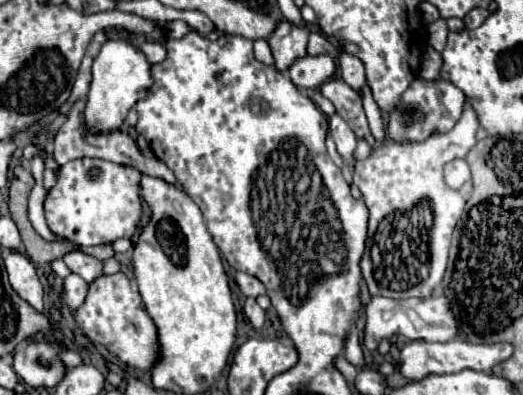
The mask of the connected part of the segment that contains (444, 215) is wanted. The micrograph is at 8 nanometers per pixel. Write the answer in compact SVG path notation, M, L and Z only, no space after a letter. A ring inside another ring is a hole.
M466 101L464 113L452 131L430 135L426 141L420 141L420 143L416 141L382 143L374 147L370 159L356 161L354 183L362 191L364 203L370 211L366 249L360 261L360 269L362 269L370 295L406 299L406 297L418 297L418 295L432 295L434 289L440 285L446 271L446 263L448 263L452 233L464 211L464 197L458 191L450 191L450 187L446 187L442 177L442 167L452 159L464 157L470 151L470 147L474 147L476 131L478 131L478 117L474 115L474 109ZM424 201L428 203L428 211L422 209Z

